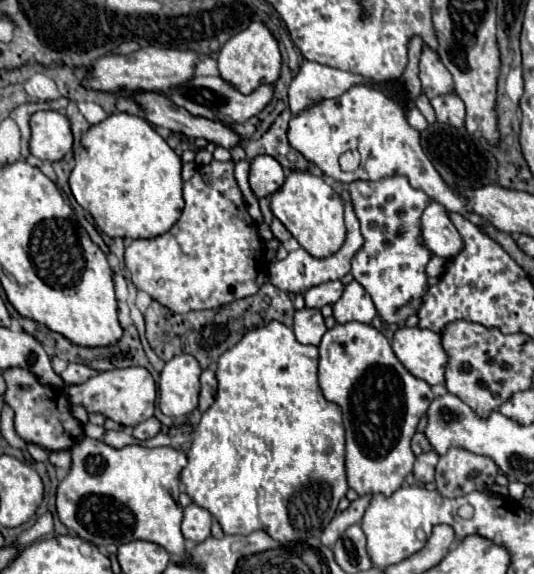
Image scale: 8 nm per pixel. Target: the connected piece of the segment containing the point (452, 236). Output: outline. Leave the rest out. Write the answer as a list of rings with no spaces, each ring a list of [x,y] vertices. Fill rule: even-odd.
[[[432,201],[424,211],[424,243],[434,255],[446,259],[454,259],[464,247],[462,235],[448,217],[448,209],[438,201]]]

